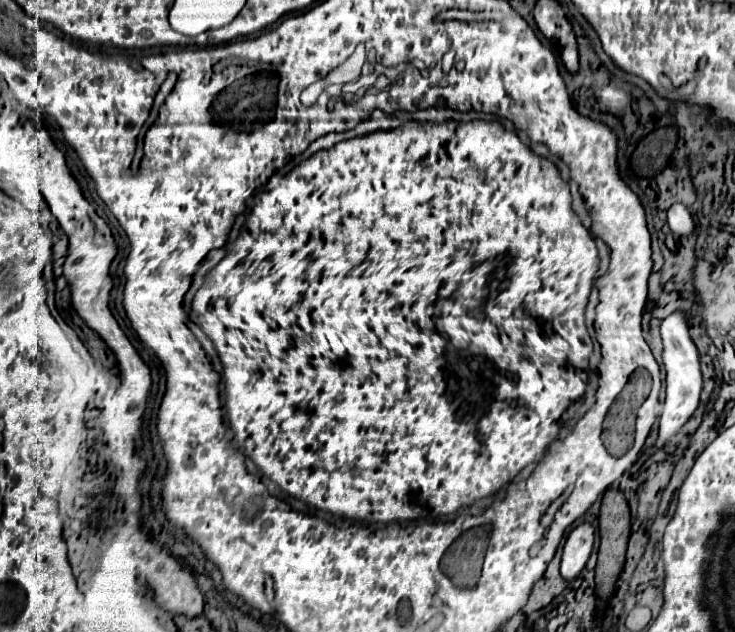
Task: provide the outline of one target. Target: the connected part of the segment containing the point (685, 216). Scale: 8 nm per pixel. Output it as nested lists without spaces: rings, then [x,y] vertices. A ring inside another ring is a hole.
[[[679,202],[671,204],[671,208],[667,210],[667,224],[669,224],[671,232],[675,232],[679,236],[687,236],[695,228],[689,210],[683,204],[679,204]]]

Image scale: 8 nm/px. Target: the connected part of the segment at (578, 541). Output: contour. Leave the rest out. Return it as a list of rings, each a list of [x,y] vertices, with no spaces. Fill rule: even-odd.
[[[587,522],[571,530],[563,546],[563,558],[561,558],[563,578],[575,578],[583,570],[591,554],[593,536],[595,536],[595,530]]]

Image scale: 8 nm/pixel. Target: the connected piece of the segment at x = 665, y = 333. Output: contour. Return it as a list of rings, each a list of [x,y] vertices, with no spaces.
[[[675,312],[663,320],[661,338],[663,338],[663,364],[666,370],[666,398],[659,422],[659,440],[669,440],[683,428],[683,424],[691,418],[691,414],[699,406],[703,378],[699,370],[699,352],[689,336],[689,328],[683,312]]]

